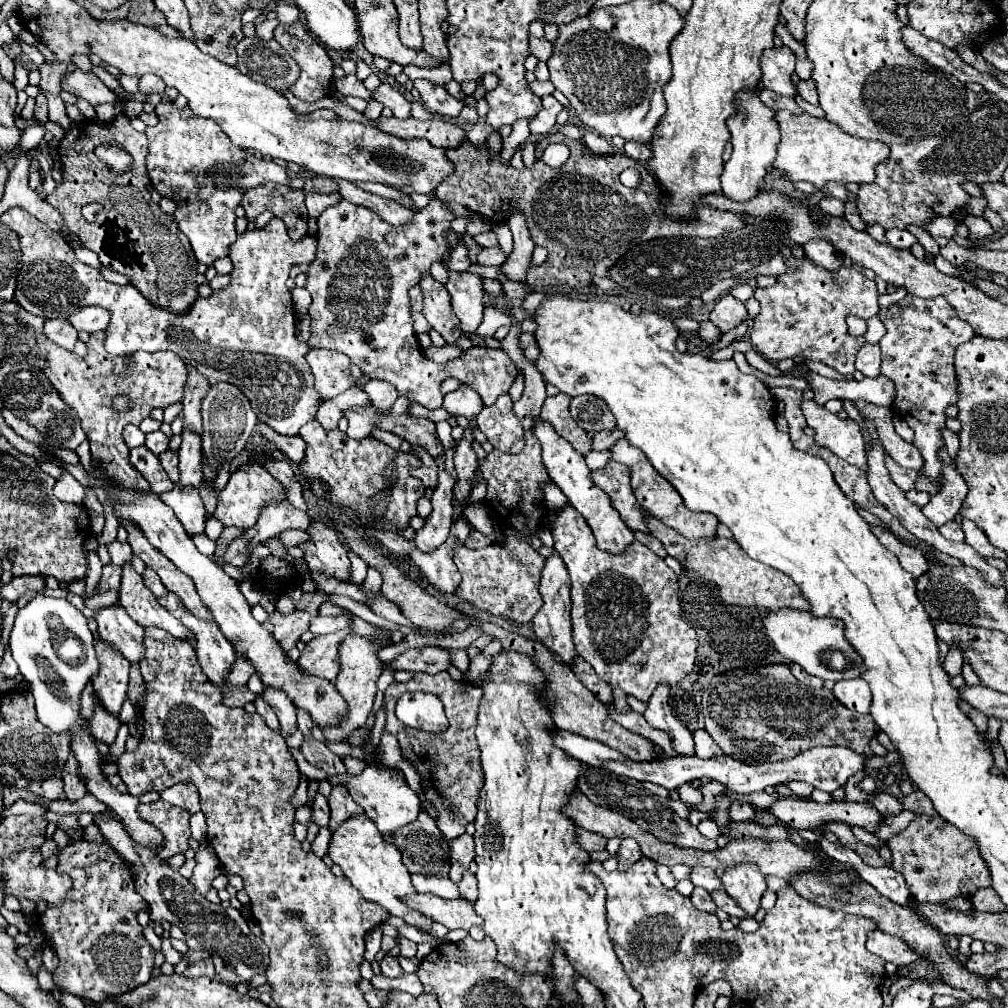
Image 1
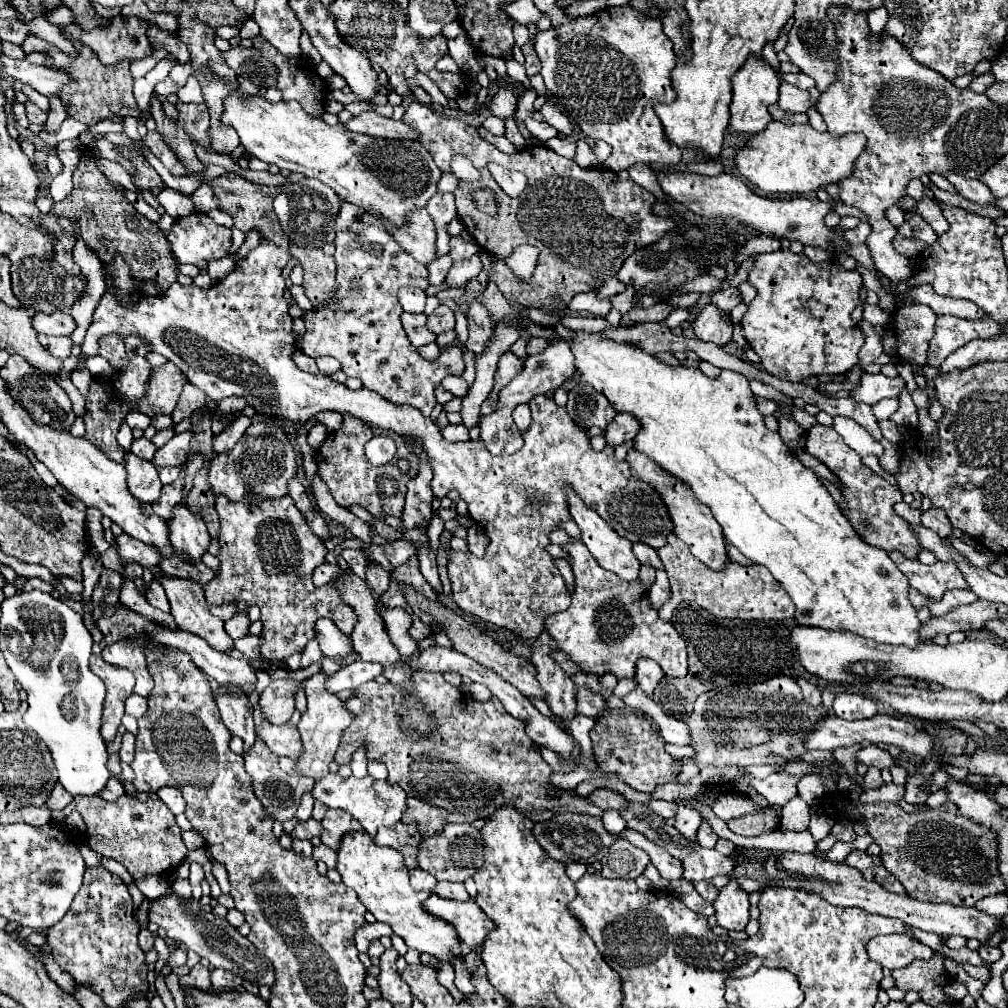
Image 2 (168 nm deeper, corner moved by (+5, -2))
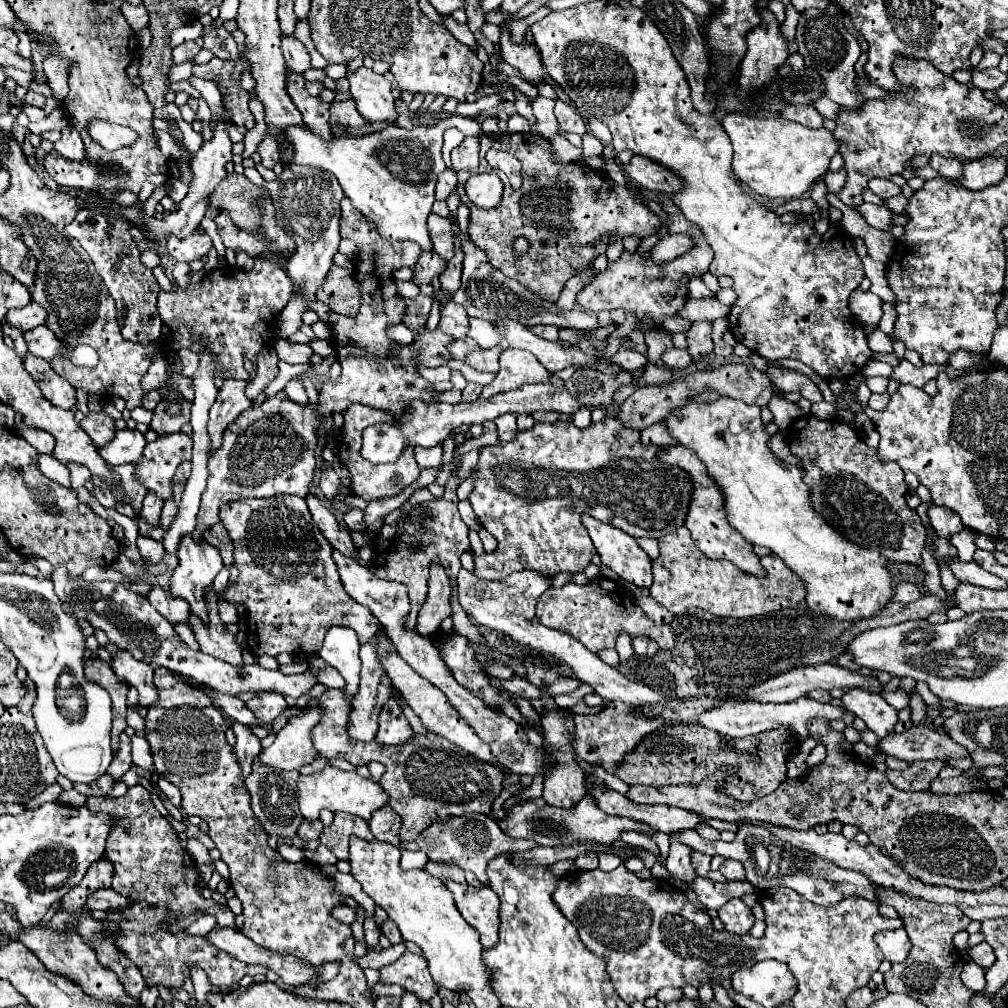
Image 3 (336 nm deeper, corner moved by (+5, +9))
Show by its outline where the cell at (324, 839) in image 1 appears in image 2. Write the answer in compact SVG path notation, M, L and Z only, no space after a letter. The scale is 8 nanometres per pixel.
M320 844L318 847L314 847L313 858L316 861L323 861L329 869L336 869L336 853L324 844Z

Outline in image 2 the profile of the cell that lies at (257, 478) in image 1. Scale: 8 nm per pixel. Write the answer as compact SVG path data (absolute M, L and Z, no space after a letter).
M221 494L215 496L215 510L219 514L219 562L221 570L217 578L207 582L203 586L205 598L209 604L223 604L223 602L237 602L237 610L249 608L249 606L259 606L261 608L261 622L263 622L263 646L261 646L261 656L265 660L285 660L293 652L299 652L305 648L305 644L315 638L315 620L325 616L331 618L337 628L345 634L353 632L353 626L357 622L353 610L341 600L339 592L329 584L329 586L313 586L311 574L313 570L325 562L327 548L321 538L317 538L311 528L307 526L305 518L299 514L295 508L293 500L289 496L285 498L263 498L257 500L251 494L243 498L241 502L229 502L229 498L223 498Z

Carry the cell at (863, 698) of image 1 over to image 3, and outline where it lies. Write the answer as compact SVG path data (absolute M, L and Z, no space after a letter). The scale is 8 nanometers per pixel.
M851 689L849 693L843 695L843 703L851 713L863 719L865 725L873 733L877 733L879 739L883 739L883 735L893 733L893 727L897 723L897 711L877 693L869 693L863 689Z

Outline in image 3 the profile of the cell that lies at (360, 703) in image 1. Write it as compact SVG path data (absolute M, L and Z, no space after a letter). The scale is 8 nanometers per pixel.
M309 707L301 717L289 719L289 723L277 733L273 745L259 753L259 761L277 771L291 771L311 763L317 757L311 741L311 729L319 723L319 719L321 713L317 707Z

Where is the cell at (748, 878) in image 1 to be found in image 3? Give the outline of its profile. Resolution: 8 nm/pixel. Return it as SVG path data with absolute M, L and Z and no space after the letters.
M731 899L727 905L719 909L719 919L725 925L725 931L733 935L749 935L755 917L751 909L741 901L741 899Z

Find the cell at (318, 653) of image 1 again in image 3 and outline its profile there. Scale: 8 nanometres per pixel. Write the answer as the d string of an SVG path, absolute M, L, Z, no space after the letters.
M257 693L251 701L247 701L247 709L253 711L257 723L265 729L271 729L275 717L279 717L285 707L287 703L281 693Z

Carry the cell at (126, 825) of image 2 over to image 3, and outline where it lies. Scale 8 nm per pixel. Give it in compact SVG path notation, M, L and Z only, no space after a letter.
M105 773L101 775L99 779L95 779L93 783L75 783L73 785L81 795L101 795L101 797L89 797L87 799L87 807L89 809L97 809L97 811L103 811L103 813L111 813L113 817L119 817L119 825L111 831L111 835L107 837L107 859L113 863L113 883L111 883L111 889L115 889L117 893L125 895L131 899L129 907L123 907L123 909L115 909L113 913L119 913L119 915L125 915L121 921L111 921L111 919L103 919L101 923L105 925L103 927L103 935L107 937L115 937L115 945L117 949L121 951L121 955L125 955L129 961L133 961L133 965L137 965L137 969L143 973L145 977L145 983L147 987L153 987L153 985L163 985L167 989L171 987L183 987L183 981L189 977L189 971L193 965L199 965L211 985L213 985L213 991L217 993L229 993L245 975L247 975L247 965L233 959L229 953L213 947L209 943L207 937L195 937L195 935L189 935L185 933L185 929L179 929L177 933L171 933L171 925L175 925L177 921L193 915L193 913L203 913L203 915L215 915L217 919L217 927L233 927L237 929L235 925L235 915L231 913L231 909L227 905L221 905L213 899L205 899L199 891L199 871L191 859L191 855L179 845L179 837L175 833L175 829L171 827L171 823L153 807L151 799L149 799L149 791L141 785L137 787L131 787L123 797L117 797L117 799L105 799L103 795L107 795L111 789L113 789L113 779Z

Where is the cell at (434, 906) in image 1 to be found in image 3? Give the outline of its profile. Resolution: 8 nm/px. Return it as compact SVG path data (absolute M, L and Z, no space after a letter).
M447 881L445 887L453 893L455 905L459 913L467 919L467 923L479 931L481 945L485 949L499 943L499 899L491 887L471 887L467 883Z

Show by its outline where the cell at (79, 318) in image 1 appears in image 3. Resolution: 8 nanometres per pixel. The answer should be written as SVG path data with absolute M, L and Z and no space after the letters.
M31 301L29 305L21 307L21 309L7 311L7 315L5 315L5 321L7 321L11 327L23 331L23 333L29 331L29 329L33 329L33 327L43 325L45 319L47 319L47 311L45 311L41 305L33 303L33 301Z

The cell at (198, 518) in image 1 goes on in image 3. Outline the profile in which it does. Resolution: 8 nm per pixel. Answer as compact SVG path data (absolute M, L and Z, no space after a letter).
M185 535L181 539L181 545L179 545L179 567L175 569L173 577L171 577L171 593L173 597L179 597L179 599L185 599L189 605L191 605L191 611L193 615L197 615L203 623L207 623L207 601L205 601L205 591L211 589L213 585L213 579L215 575L223 569L223 559L217 551L217 547L211 547L207 541L203 543L197 543L191 539L191 535Z

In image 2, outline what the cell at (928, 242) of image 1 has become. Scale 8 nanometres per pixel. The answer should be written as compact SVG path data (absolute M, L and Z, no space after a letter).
M893 205L887 209L885 213L885 217L896 227L900 227L902 224L905 223L905 213L904 211L898 206Z

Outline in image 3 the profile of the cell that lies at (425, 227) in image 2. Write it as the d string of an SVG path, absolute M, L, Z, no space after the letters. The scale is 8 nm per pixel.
M431 213L429 215L429 233L431 233L431 241L433 241L433 253L437 253L445 261L449 261L455 255L451 221Z

